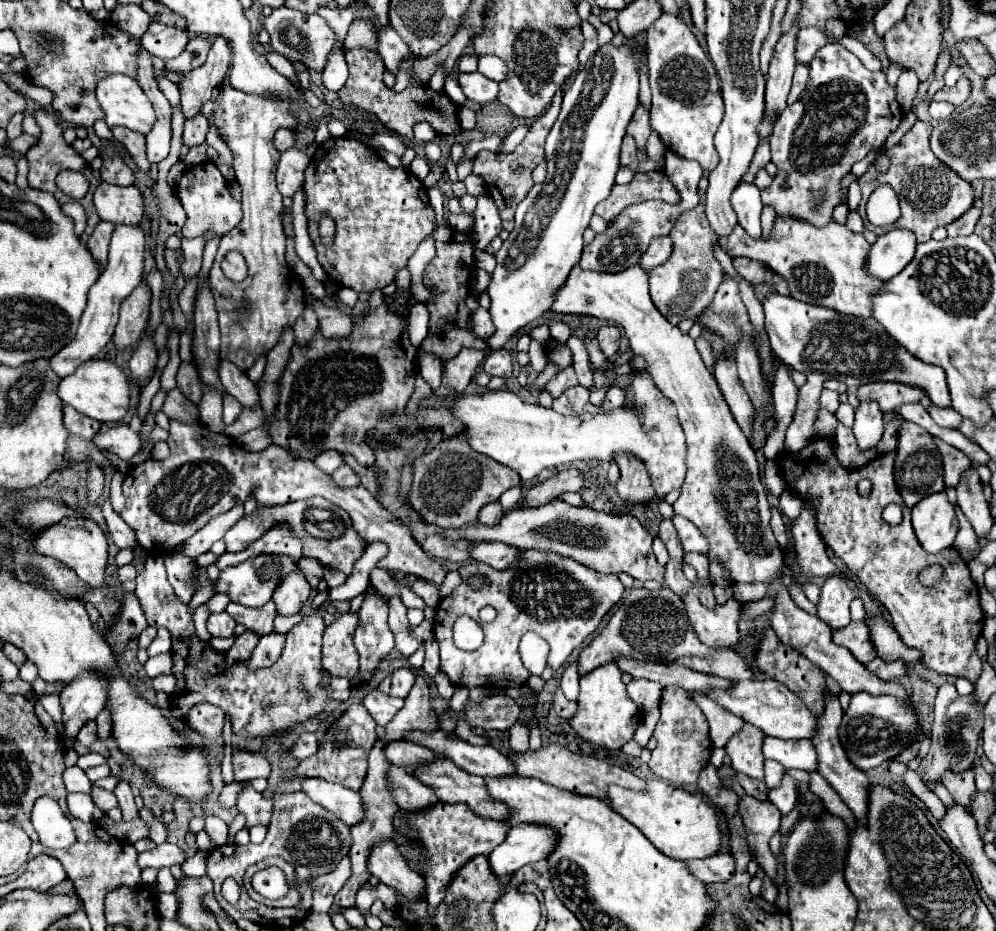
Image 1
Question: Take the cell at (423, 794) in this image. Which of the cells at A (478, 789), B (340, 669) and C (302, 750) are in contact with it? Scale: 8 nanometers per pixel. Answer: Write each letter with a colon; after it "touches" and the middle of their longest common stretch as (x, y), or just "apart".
A: touches (427, 786)
B: apart
C: apart

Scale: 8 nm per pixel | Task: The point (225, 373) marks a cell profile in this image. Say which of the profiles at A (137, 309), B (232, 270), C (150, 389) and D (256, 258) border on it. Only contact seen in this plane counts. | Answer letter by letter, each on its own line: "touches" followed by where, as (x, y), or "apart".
A: apart
B: apart
C: apart
D: touches (233, 364)

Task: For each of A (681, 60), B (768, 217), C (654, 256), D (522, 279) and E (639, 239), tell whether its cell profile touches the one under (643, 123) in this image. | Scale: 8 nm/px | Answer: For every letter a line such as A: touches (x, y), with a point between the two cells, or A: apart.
A: touches (649, 119)
B: apart
C: apart
D: touches (631, 117)
E: apart

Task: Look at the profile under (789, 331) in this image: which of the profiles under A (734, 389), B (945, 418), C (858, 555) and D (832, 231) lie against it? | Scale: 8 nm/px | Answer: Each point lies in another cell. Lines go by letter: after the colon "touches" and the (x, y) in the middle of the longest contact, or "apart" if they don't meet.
A: apart
B: touches (940, 407)
C: touches (801, 452)
D: touches (829, 308)

